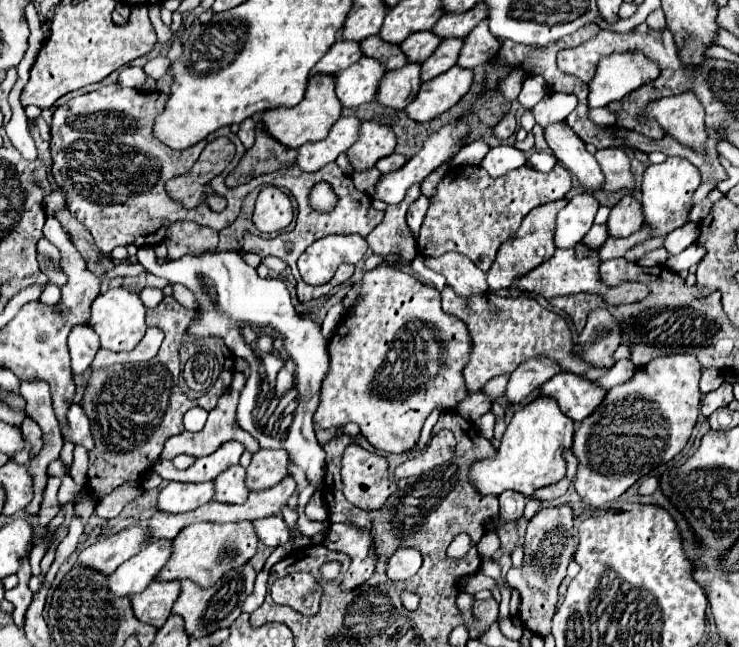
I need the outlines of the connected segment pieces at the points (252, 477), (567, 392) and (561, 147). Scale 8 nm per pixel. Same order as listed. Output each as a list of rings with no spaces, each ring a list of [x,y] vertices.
[[[259,449],[251,465],[247,467],[247,487],[251,491],[263,491],[277,485],[283,477],[287,477],[289,467],[289,453],[285,449]]]
[[[563,371],[563,373],[557,373],[555,377],[551,377],[541,387],[541,395],[555,397],[559,401],[559,407],[563,409],[563,413],[567,413],[567,417],[571,417],[573,421],[579,423],[601,405],[607,391],[601,385],[597,385],[595,381],[585,379],[583,375]]]
[[[555,123],[545,127],[545,139],[555,157],[577,177],[579,185],[591,193],[603,189],[603,173],[597,159],[585,149],[585,143],[567,123]]]

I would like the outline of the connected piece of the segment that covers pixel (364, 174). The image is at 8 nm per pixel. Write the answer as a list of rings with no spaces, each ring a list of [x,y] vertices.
[[[367,169],[367,171],[357,171],[357,173],[353,173],[351,177],[353,177],[353,181],[355,181],[355,187],[359,189],[359,191],[365,191],[365,193],[373,193],[373,187],[375,187],[375,181],[379,179],[379,171],[377,169]]]

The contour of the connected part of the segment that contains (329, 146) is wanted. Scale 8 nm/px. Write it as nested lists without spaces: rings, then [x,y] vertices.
[[[339,117],[329,135],[321,141],[311,141],[299,147],[297,163],[303,171],[317,171],[323,165],[337,159],[337,155],[345,153],[359,139],[361,119],[359,117]]]

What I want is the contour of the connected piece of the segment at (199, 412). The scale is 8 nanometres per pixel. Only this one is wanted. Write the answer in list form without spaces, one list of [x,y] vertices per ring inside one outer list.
[[[193,407],[185,413],[183,423],[187,431],[199,431],[205,425],[205,419],[207,419],[207,411],[203,407]]]

